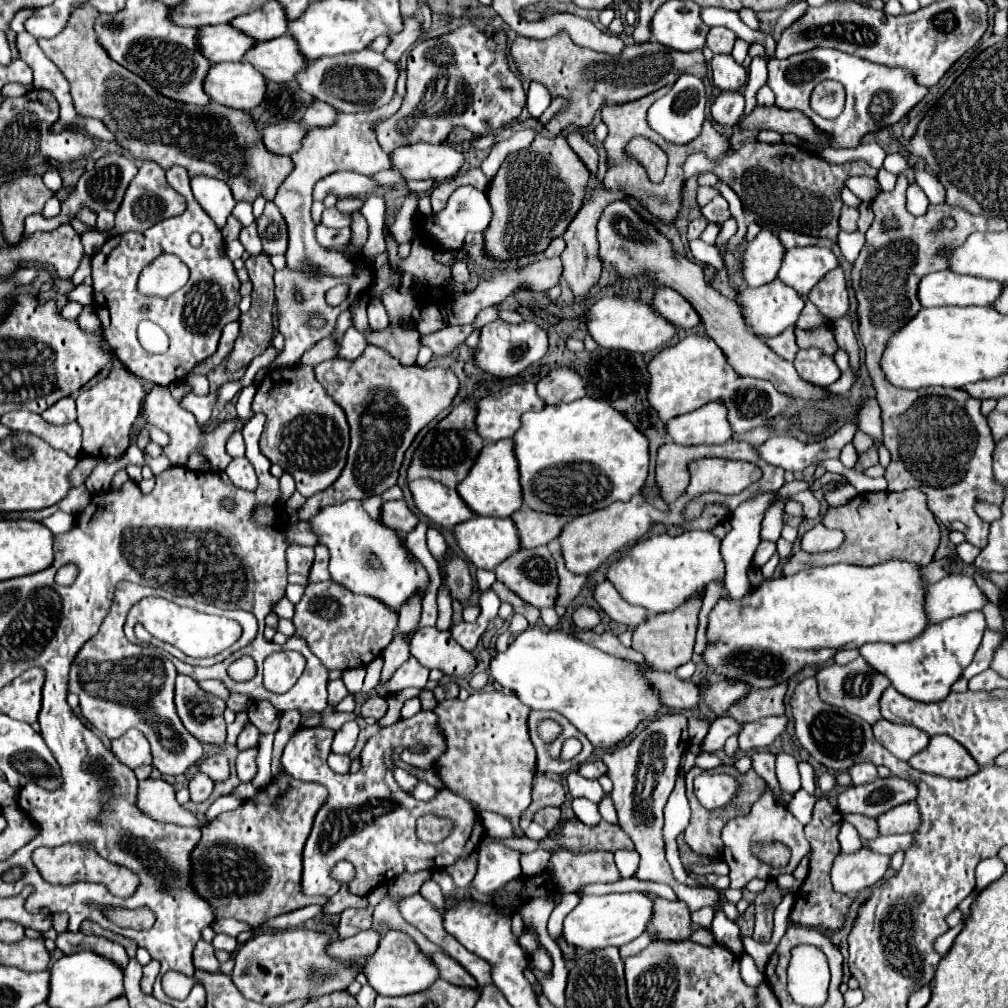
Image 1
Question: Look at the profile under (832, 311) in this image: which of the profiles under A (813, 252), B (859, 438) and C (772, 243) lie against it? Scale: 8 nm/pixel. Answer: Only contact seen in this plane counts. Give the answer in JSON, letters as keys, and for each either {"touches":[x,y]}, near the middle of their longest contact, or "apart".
{"A":{"touches":[821,278]},"B":"apart","C":"apart"}

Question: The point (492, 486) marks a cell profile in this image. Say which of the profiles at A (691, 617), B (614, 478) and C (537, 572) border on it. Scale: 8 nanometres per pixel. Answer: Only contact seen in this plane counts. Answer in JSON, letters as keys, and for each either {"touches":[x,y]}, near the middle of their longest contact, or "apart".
{"A":"apart","B":{"touches":[518,472]},"C":"apart"}

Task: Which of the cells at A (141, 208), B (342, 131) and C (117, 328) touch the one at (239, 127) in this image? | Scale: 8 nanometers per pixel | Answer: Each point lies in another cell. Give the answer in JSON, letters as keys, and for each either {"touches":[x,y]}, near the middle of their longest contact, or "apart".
{"A":{"touches":[156,163]},"B":{"touches":[284,178]},"C":{"touches":[181,166]}}

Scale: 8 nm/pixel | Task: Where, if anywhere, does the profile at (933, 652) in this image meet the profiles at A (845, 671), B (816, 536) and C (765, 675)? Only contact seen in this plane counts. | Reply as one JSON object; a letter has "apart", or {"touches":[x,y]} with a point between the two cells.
{"A":{"touches":[875,669]},"B":"apart","C":{"touches":[895,643]}}

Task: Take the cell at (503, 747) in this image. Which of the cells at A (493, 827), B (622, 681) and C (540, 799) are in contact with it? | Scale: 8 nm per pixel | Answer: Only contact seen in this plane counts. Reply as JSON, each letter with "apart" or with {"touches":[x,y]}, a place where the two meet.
{"A":{"touches":[497,814]},"B":{"touches":[521,701]},"C":{"touches":[529,803]}}

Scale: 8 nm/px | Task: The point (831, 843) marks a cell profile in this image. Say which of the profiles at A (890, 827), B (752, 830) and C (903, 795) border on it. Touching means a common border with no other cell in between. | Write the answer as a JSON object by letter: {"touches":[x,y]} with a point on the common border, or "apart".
{"A":"apart","B":{"touches":[806,838]},"C":{"touches":[838,811]}}

